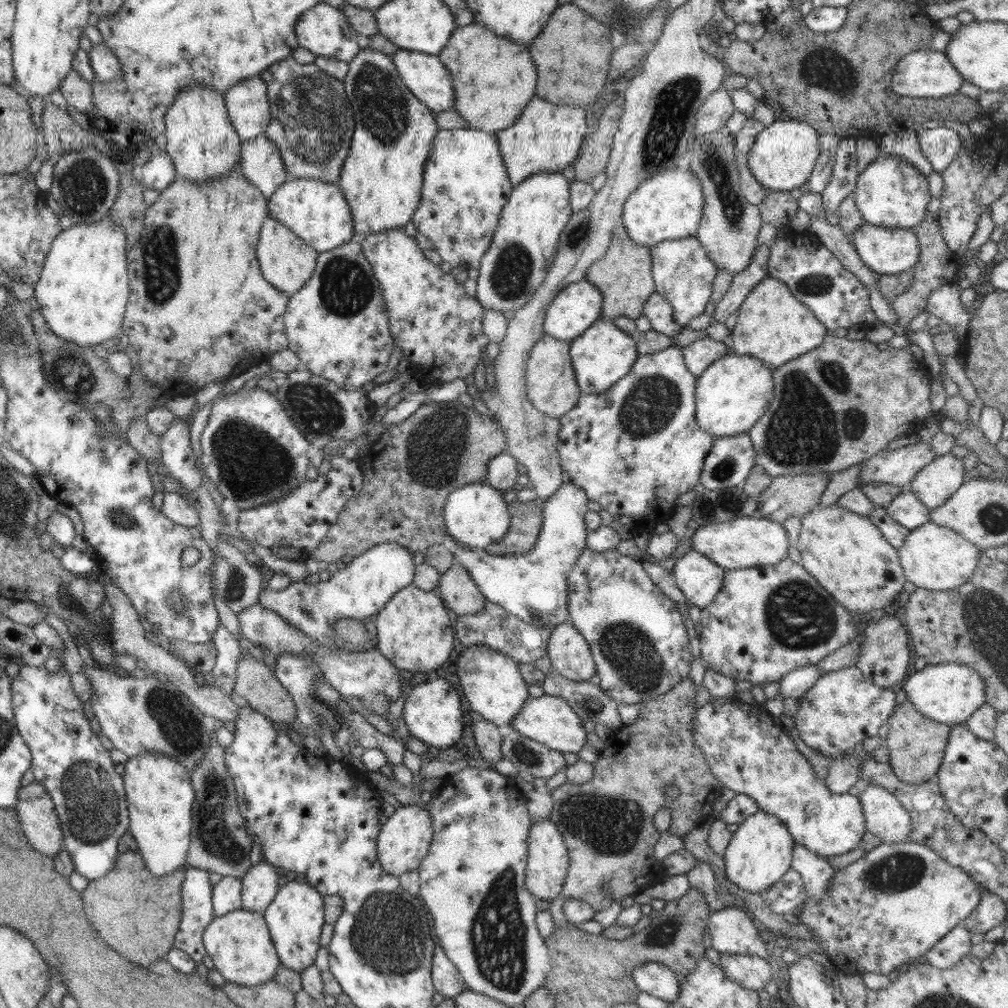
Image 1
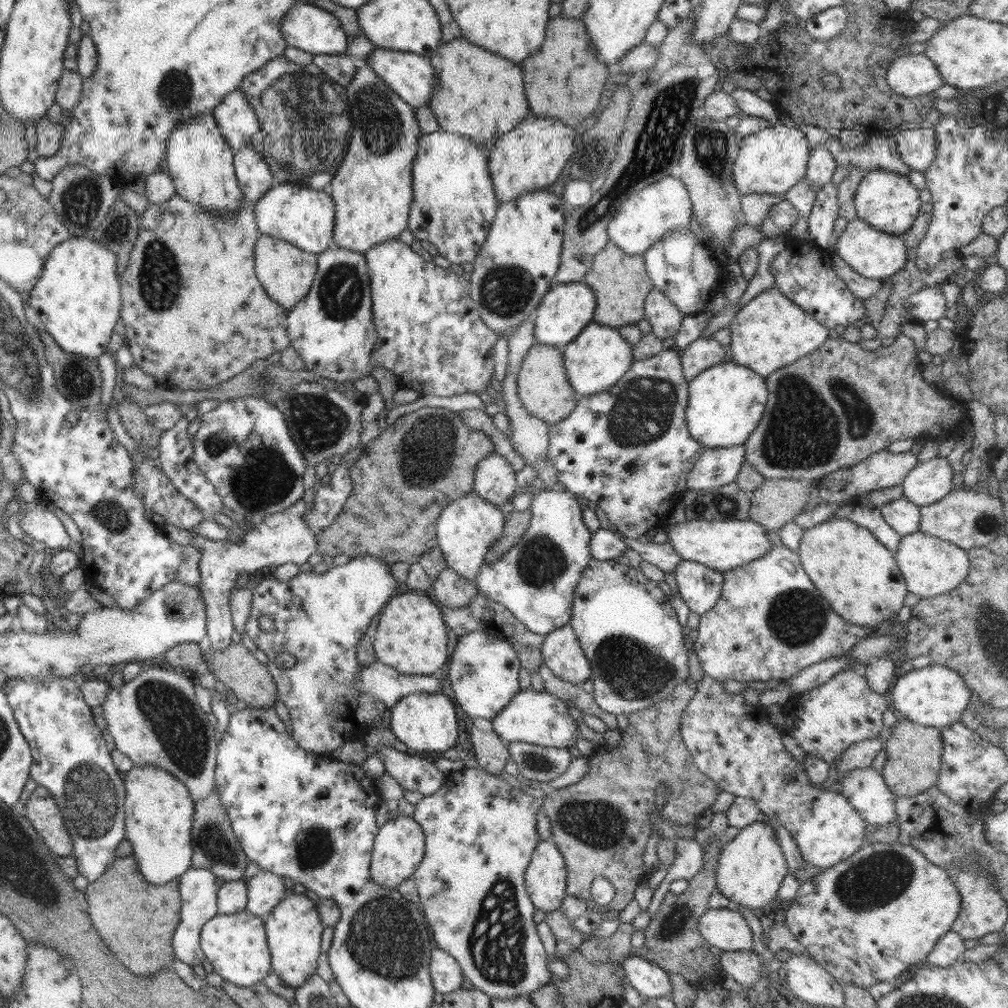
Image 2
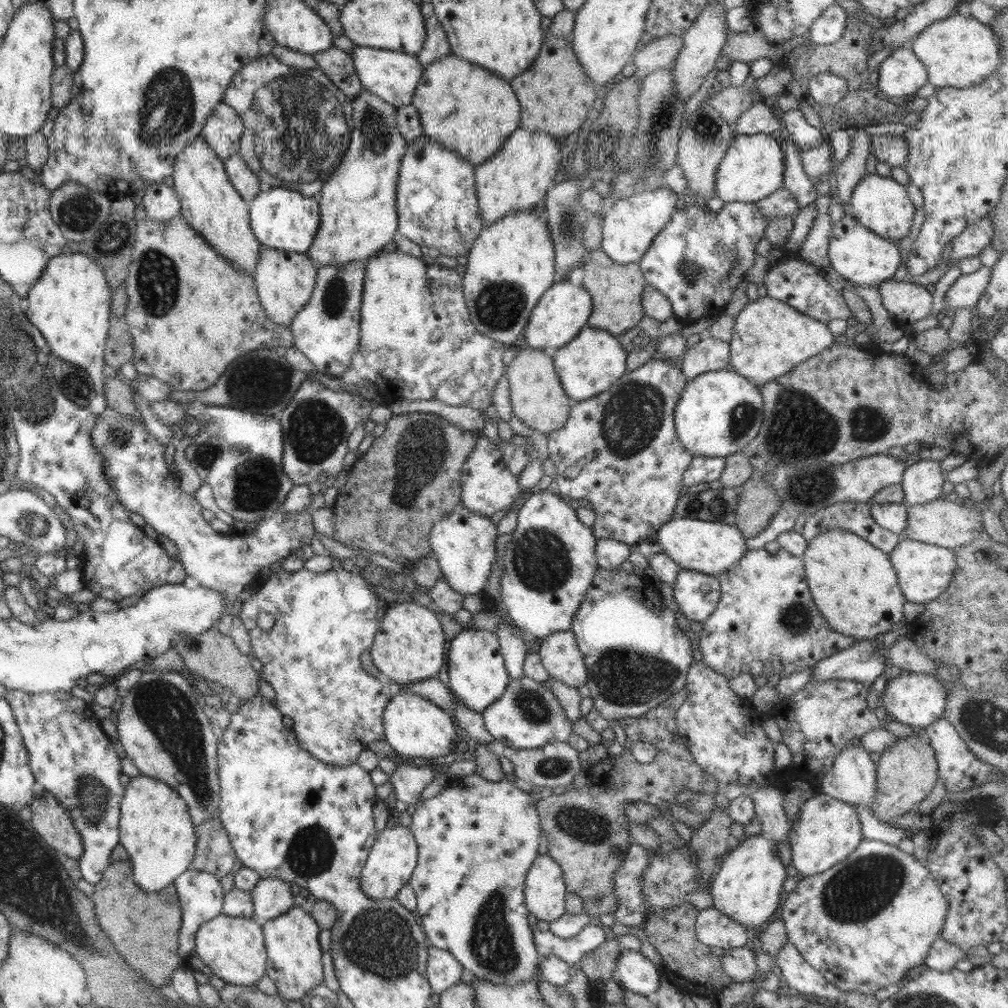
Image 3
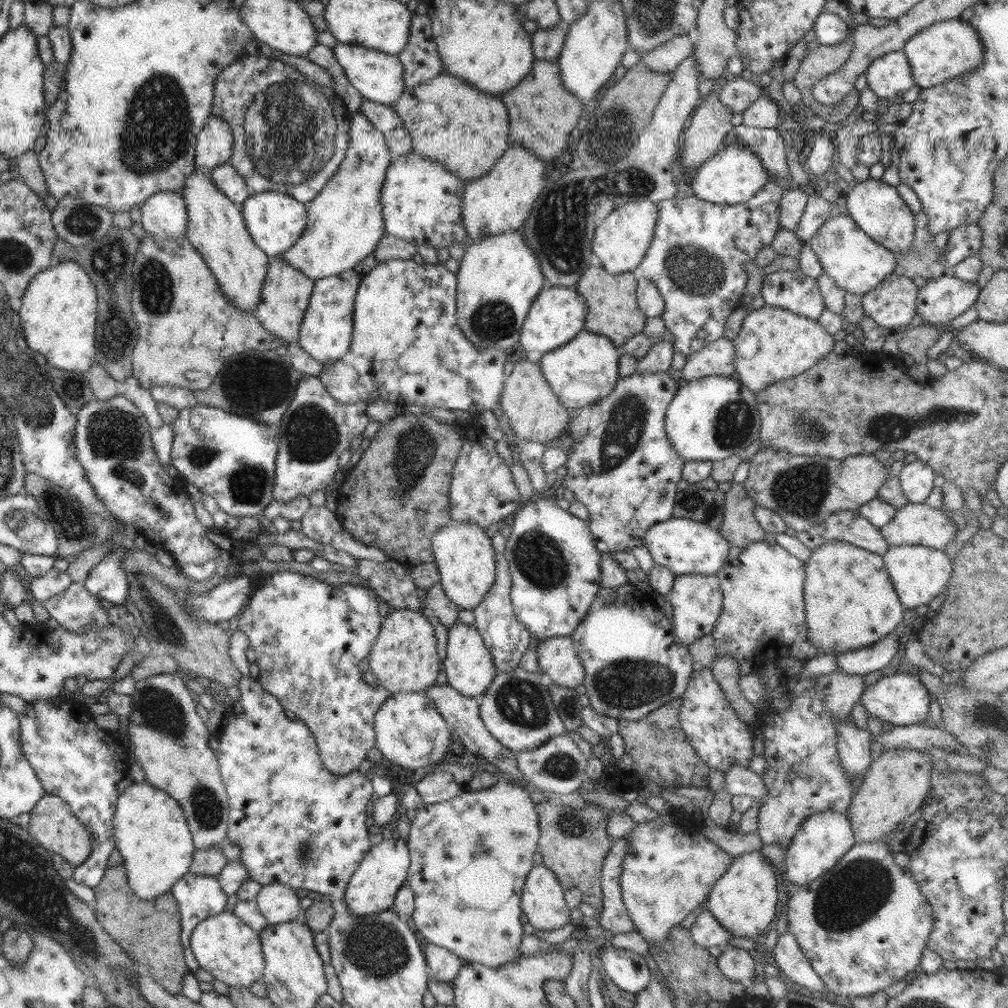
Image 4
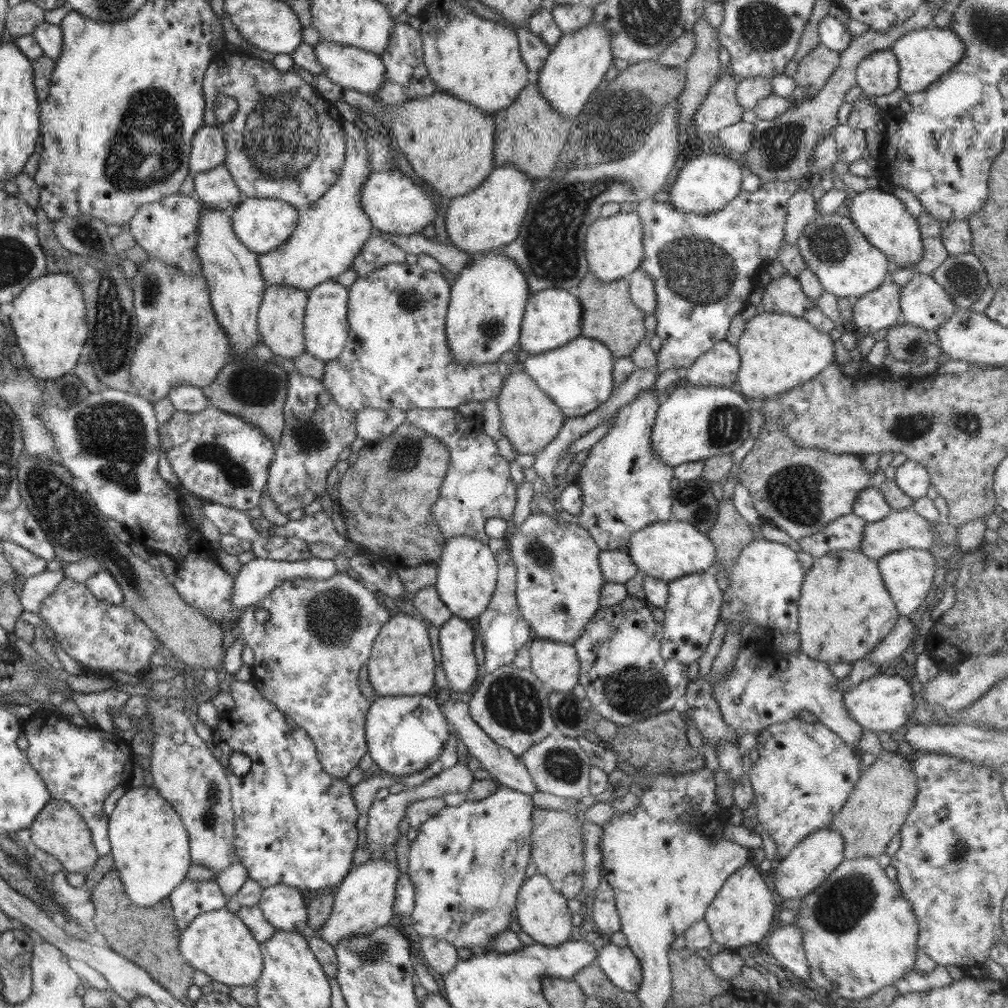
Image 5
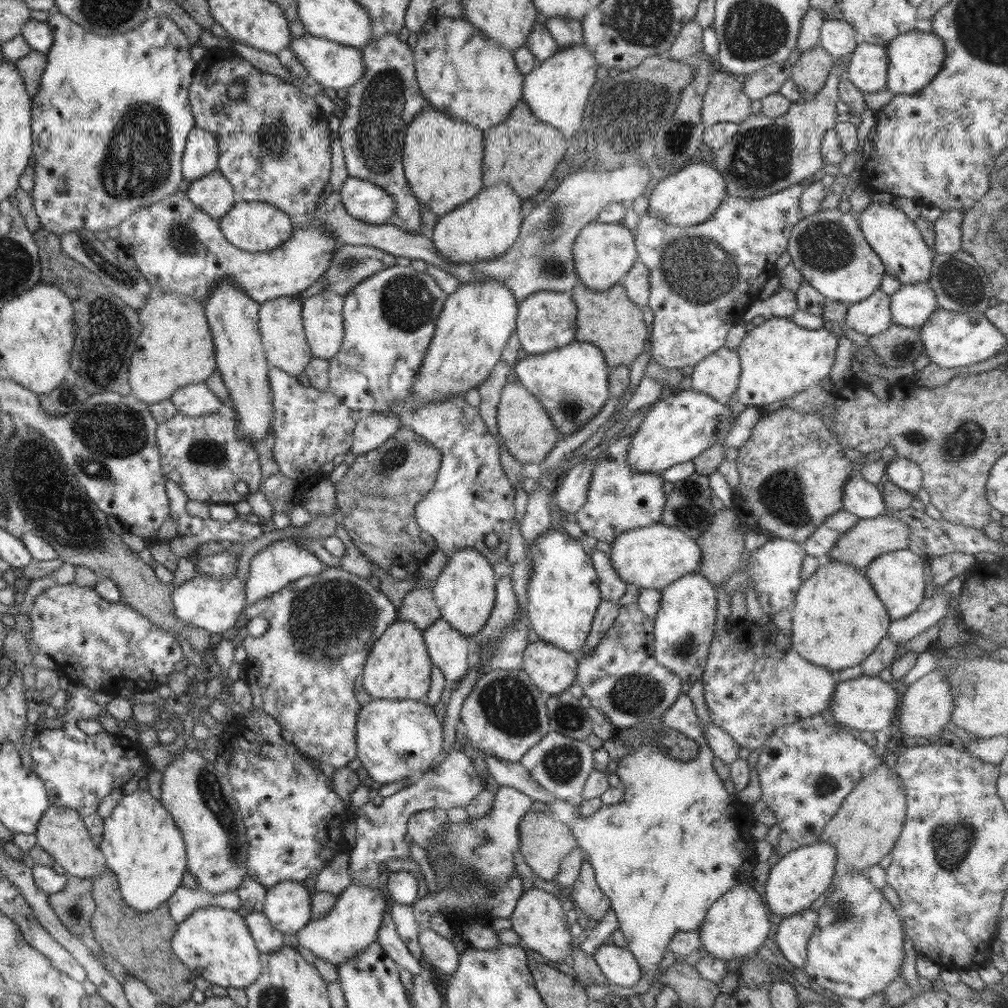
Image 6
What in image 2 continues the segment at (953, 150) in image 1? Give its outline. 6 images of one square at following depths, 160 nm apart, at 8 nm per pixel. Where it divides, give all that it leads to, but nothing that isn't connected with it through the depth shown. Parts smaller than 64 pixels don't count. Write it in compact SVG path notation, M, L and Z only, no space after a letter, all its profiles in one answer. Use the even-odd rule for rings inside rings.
M928 124L898 132L894 138L901 161L911 170L923 173L936 156L935 137L936 133Z

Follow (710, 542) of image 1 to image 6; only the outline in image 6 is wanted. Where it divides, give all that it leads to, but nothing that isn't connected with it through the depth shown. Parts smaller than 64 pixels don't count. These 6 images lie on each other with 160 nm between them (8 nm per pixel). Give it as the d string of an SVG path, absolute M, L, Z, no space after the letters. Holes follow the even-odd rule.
M660 522L620 534L608 549L616 573L626 584L635 584L641 589L662 590L680 577L696 573L702 562L702 549L696 545L696 540Z

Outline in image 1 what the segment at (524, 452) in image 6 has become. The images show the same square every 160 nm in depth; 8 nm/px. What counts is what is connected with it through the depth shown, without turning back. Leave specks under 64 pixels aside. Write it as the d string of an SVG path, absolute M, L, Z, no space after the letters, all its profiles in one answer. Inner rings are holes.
M543 334L532 347L527 360L526 390L528 400L536 410L559 418L576 406L581 395L569 355L570 341Z

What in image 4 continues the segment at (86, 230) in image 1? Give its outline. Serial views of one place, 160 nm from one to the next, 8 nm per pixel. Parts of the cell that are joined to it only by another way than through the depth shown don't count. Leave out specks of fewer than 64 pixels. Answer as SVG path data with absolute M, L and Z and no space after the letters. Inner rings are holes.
M56 262L36 274L22 297L9 297L8 304L19 314L27 345L58 370L86 372L96 354L96 286L76 262Z

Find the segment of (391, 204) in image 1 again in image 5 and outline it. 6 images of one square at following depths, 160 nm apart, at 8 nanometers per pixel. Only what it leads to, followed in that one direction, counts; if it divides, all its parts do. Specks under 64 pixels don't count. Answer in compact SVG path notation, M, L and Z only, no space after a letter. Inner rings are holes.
M352 121L342 124L345 134L345 161L334 185L309 208L299 210L299 219L290 238L266 254L259 254L258 266L265 286L291 286L310 290L348 270L367 238L376 230L363 211L360 190L371 172L365 140Z

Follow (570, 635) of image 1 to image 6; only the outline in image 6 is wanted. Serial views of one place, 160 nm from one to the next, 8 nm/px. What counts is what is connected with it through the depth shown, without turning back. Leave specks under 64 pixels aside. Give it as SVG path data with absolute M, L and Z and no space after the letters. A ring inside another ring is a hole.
M532 637L523 654L522 670L541 692L554 696L577 680L577 657Z

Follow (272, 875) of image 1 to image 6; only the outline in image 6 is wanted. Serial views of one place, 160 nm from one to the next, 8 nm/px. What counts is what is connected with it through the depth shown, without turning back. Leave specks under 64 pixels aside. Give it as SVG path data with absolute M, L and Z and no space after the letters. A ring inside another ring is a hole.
M279 882L266 889L263 913L282 934L296 934L311 919L311 896L302 883Z

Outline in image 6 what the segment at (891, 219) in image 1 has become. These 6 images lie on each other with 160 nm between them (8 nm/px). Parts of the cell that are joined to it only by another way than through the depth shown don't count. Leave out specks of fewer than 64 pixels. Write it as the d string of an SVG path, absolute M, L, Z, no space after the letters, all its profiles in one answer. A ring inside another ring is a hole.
M889 198L873 201L860 214L856 214L858 226L866 242L882 259L886 274L898 278L901 284L916 284L929 280L933 263L931 248L924 242L920 231L906 214L891 204Z

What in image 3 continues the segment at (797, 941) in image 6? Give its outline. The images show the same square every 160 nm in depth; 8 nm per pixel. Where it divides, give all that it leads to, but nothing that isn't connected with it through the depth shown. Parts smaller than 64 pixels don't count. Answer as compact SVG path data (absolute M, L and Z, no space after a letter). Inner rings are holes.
M792 943L784 944L775 958L787 984L798 990L800 996L804 994L812 999L818 997L838 1000L840 989L812 968Z

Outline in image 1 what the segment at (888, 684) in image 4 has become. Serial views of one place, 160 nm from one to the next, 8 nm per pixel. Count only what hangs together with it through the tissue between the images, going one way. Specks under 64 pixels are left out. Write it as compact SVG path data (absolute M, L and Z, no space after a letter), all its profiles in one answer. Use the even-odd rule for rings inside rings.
M955 663L948 665L926 665L926 667L919 672L912 670L908 678L903 680L903 687L904 692L906 692L907 700L915 706L918 712L942 724L962 724L977 708L980 708L986 703L985 684L980 675L965 665L958 665Z

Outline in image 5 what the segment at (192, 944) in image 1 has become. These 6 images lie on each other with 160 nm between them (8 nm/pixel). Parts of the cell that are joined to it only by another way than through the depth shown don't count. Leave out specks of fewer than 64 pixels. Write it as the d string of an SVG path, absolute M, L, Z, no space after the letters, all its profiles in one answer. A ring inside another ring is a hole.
M184 879L176 888L168 895L175 923L184 930L193 918L205 912L212 912L213 910L220 910L226 908L226 904L230 898L226 896L215 880L188 880Z

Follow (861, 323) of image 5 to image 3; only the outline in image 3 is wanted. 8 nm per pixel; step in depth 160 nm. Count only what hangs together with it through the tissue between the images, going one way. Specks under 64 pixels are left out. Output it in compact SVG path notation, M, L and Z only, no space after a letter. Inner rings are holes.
M890 278L876 287L883 307L900 325L908 325L933 315L933 294L926 286Z

